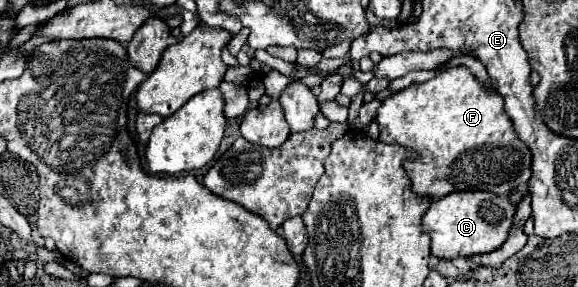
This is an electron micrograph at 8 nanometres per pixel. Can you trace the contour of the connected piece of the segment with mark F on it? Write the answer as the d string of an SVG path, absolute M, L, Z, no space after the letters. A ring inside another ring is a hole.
M458 66L440 72L436 78L408 86L388 96L378 108L376 122L380 126L380 138L384 144L398 144L416 154L414 160L404 160L404 168L412 180L412 188L420 196L438 200L450 192L462 190L486 190L498 196L506 196L510 190L524 186L530 180L530 150L516 136L510 118L504 112L504 100L498 92L486 92L482 84L470 74L470 70Z

